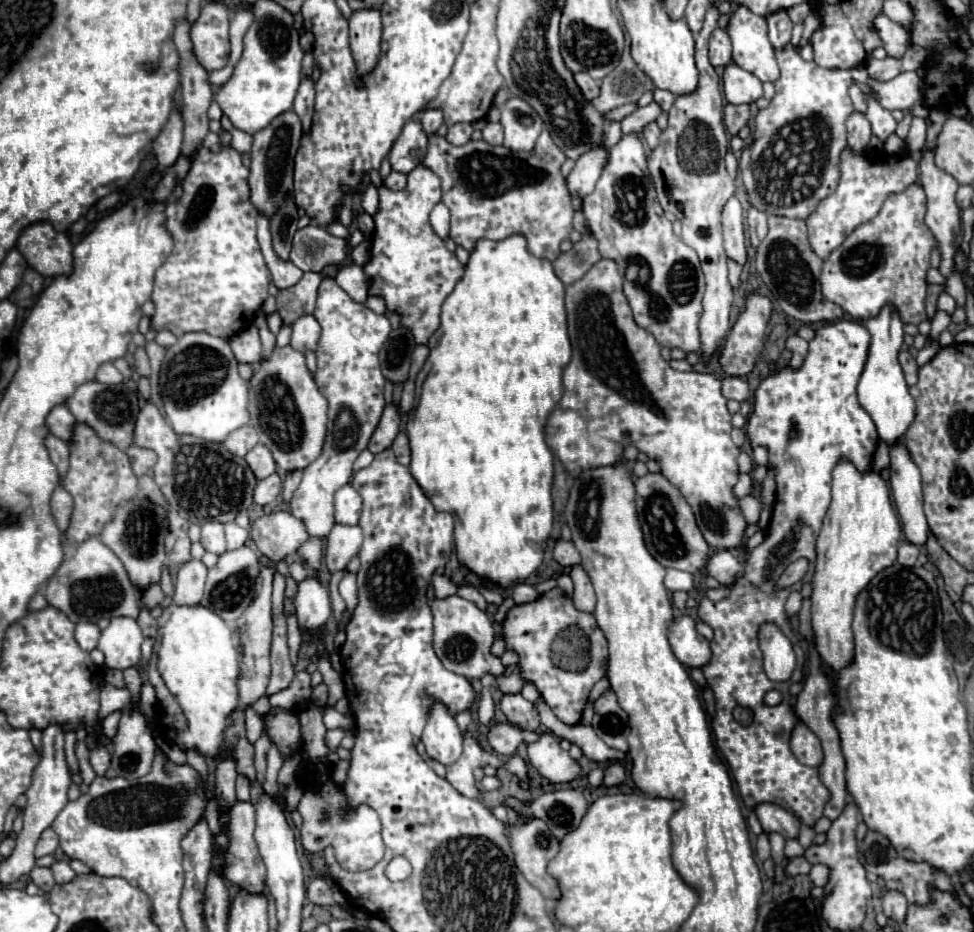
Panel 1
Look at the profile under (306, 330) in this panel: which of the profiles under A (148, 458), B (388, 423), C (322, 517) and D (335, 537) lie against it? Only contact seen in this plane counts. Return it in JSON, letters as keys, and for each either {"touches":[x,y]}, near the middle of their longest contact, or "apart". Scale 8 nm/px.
{"A":"apart","B":"apart","C":{"touches":[320,331]},"D":"apart"}

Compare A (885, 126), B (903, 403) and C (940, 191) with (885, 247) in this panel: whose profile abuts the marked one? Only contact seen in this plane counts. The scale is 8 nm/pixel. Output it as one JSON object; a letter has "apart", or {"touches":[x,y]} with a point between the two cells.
{"A":"apart","B":{"touches":[881,310]},"C":{"touches":[925,213]}}

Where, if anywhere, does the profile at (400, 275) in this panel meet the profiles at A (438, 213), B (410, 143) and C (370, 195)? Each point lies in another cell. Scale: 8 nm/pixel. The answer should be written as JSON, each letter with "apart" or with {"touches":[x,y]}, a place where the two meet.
{"A":{"touches":[431,224]},"B":{"touches":[414,167]},"C":{"touches":[378,202]}}

